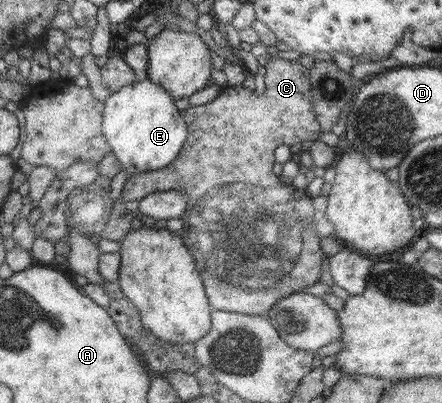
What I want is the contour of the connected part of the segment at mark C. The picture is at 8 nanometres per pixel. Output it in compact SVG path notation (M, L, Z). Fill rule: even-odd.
M275 52L263 60L266 73L264 75L265 91L258 94L256 91L246 89L242 85L224 86L221 88L220 94L213 100L200 106L190 106L183 110L182 116L187 124L188 139L183 148L180 149L178 156L168 164L167 167L144 172L131 174L123 187L122 198L125 201L140 200L156 191L167 191L170 189L182 189L188 195L188 202L185 215L183 216L183 228L178 234L183 238L183 243L193 253L195 262L197 263L197 271L203 278L205 291L213 309L224 310L226 312L239 312L240 314L252 314L254 316L266 316L270 309L285 296L294 294L295 292L306 291L308 286L319 282L322 276L322 258L325 257L322 247L320 247L321 238L314 231L314 211L312 206L312 196L307 190L294 189L289 184L284 184L280 176L273 171L274 166L274 150L280 145L301 144L306 141L316 141L321 136L321 124L316 118L314 101L311 93L311 70L296 61L285 60L279 57Z

